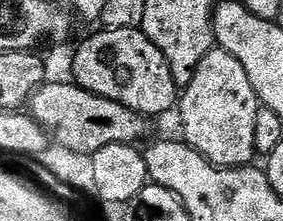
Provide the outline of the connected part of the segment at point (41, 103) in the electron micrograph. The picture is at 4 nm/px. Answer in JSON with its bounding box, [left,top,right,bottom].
[29,81,148,154]

